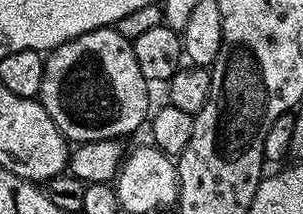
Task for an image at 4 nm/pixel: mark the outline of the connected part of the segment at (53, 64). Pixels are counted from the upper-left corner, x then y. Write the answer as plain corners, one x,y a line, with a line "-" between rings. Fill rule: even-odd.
104,26
50,49
43,65
43,81
38,99
68,141
83,144
101,139
119,140
130,132
137,131
142,124
144,127
152,107
151,100
147,97
147,88
149,81
137,67
132,41
121,38
114,27

